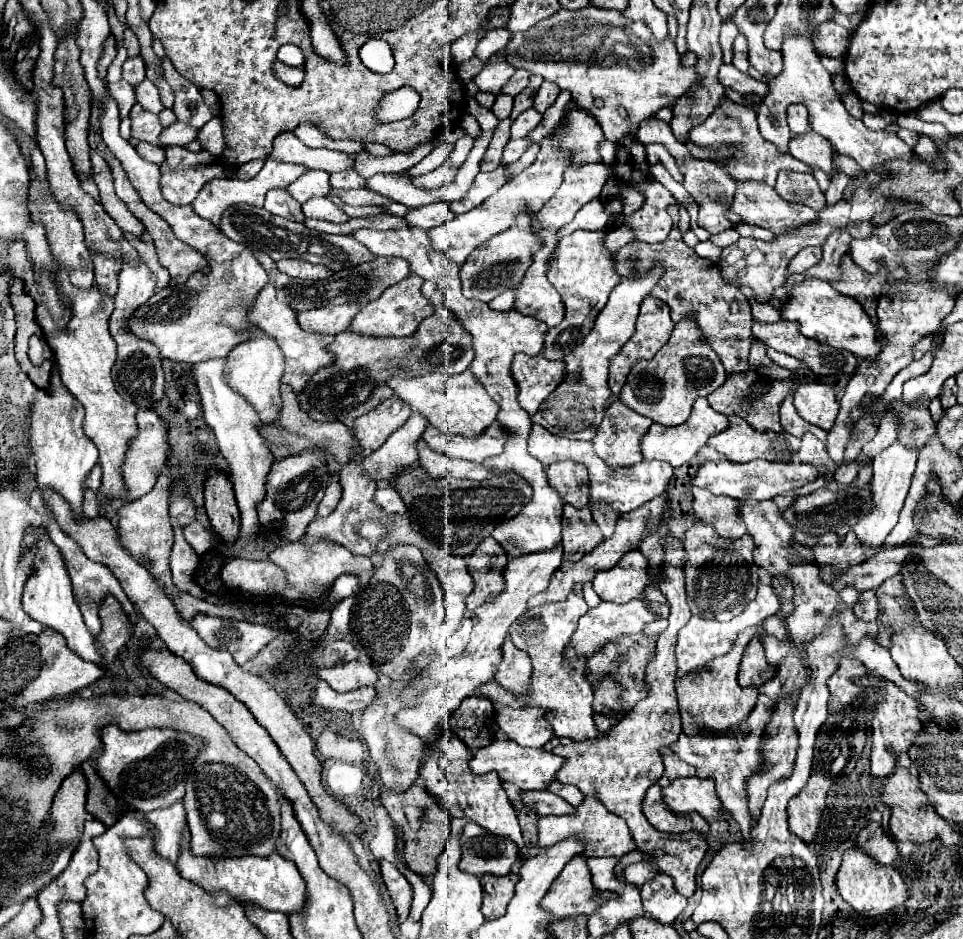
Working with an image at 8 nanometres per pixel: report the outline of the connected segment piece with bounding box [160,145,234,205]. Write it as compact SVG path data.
M176 145L166 147L166 161L160 165L160 171L162 171L160 177L162 193L170 203L176 205L190 205L198 195L198 191L202 189L202 185L214 177L234 177L234 171L222 163L222 157L216 157L208 151L190 153L184 147L176 147Z

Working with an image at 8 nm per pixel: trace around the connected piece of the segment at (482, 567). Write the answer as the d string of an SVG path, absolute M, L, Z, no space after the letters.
M486 537L474 553L468 555L468 573L474 579L474 591L466 599L466 609L474 611L488 593L500 593L504 589L502 579L500 579L500 569L508 563L504 549L492 539Z

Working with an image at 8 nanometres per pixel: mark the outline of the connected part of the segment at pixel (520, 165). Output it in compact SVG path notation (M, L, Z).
M532 143L530 147L528 147L528 151L516 161L516 163L512 163L512 165L508 165L514 173L520 173L520 169L526 169L528 165L532 165L532 161L536 159L536 153L540 151L540 145L536 145L536 143Z

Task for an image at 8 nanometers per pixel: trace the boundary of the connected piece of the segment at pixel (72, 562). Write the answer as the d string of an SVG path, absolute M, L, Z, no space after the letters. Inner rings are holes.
M50 515L50 521L48 521L46 529L48 529L48 535L50 535L52 543L58 545L58 549L62 551L62 557L64 557L64 561L66 561L66 567L68 567L68 573L70 573L70 579L72 579L72 585L74 585L74 597L76 597L76 603L78 603L78 607L80 607L80 613L82 613L84 623L88 625L90 633L92 633L94 637L100 633L98 607L102 605L102 599L104 599L106 595L114 595L114 597L120 601L122 609L126 611L130 623L136 623L136 615L138 615L138 613L136 613L136 607L128 601L126 593L120 589L120 583L118 583L116 577L112 575L112 571L108 571L108 569L106 569L104 565L100 565L100 563L90 561L90 559L82 553L82 549L78 547L78 543L72 541L72 539L70 539L70 537L68 537L68 535L66 535L66 533L54 523L54 517L52 517L52 515Z

